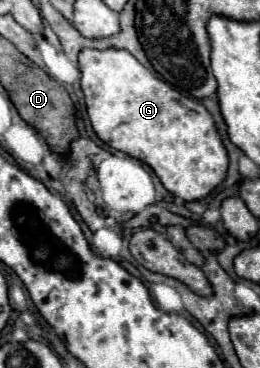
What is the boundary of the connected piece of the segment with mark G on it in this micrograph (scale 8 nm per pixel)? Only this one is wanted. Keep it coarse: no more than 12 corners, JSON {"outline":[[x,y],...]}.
{"outline":[[121,48],[79,54],[95,134],[185,202],[227,172],[207,110]]}

